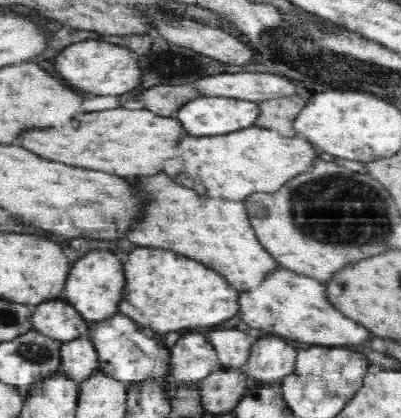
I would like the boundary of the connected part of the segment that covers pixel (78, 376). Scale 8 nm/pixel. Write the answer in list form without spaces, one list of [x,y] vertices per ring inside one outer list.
[[[88,330],[76,339],[61,342],[59,351],[60,372],[78,382],[99,370],[98,353],[90,343]]]

